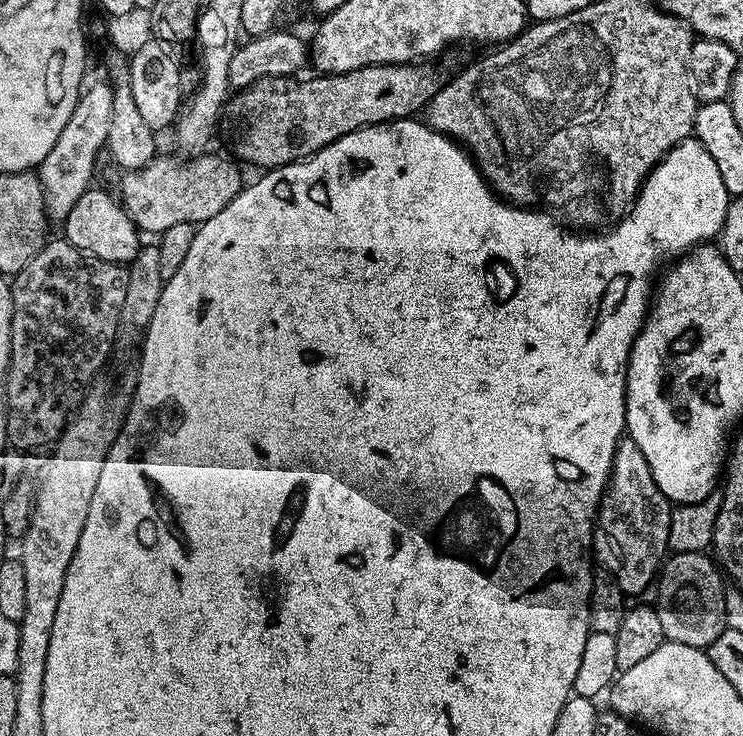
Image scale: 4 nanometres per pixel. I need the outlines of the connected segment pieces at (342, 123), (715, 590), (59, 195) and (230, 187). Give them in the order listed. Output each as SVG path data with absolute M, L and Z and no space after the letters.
M413 62L410 64L367 64L365 68L358 70L350 70L349 72L333 72L331 74L313 75L313 80L300 80L304 78L293 78L291 76L264 76L260 80L255 80L253 84L247 88L241 88L231 97L230 112L232 108L232 116L236 120L244 120L240 124L240 141L236 144L235 155L239 157L245 165L257 164L260 170L271 170L281 168L284 164L293 164L295 160L304 160L307 156L312 156L318 150L322 150L326 146L330 146L338 138L342 138L346 134L350 134L359 128L366 128L370 124L386 124L390 120L402 120L412 118L417 115L416 111L427 109L428 103L434 98L434 94L438 94L438 90L446 82L446 75L440 68L431 68L428 62Z
M678 552L665 559L654 588L654 607L662 622L665 641L706 650L714 638L724 632L726 585L720 581L720 576L721 569L714 563L713 557L704 552Z
M108 82L90 84L81 91L80 100L74 106L74 114L70 114L70 122L66 122L66 126L62 126L62 134L58 134L58 142L54 142L50 154L46 154L46 158L38 165L48 219L52 222L63 222L70 210L74 210L74 202L82 198L86 189L93 187L98 172L96 159L100 152L102 156L108 143L110 114L114 114L112 86Z
M160 154L144 168L133 168L125 171L119 177L120 192L118 191L118 199L141 233L153 232L153 234L159 234L170 230L170 226L174 226L178 222L190 222L199 226L214 218L222 210L226 210L226 206L230 206L230 202L234 202L234 198L246 186L246 179L244 180L243 174L240 173L241 165L235 159L232 159L232 161L227 160L224 156L208 155L196 154L191 158L175 160L172 156Z

